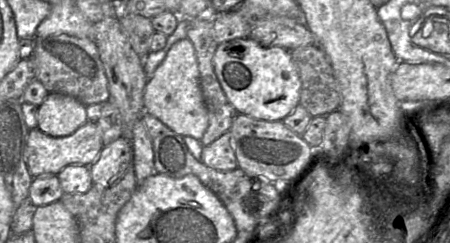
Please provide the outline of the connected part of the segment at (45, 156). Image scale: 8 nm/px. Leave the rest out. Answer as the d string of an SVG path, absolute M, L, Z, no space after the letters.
M87 121L73 134L65 137L52 137L43 133L38 127L31 129L27 137L25 161L33 178L58 173L68 165L90 166L99 156L103 143L96 122Z

